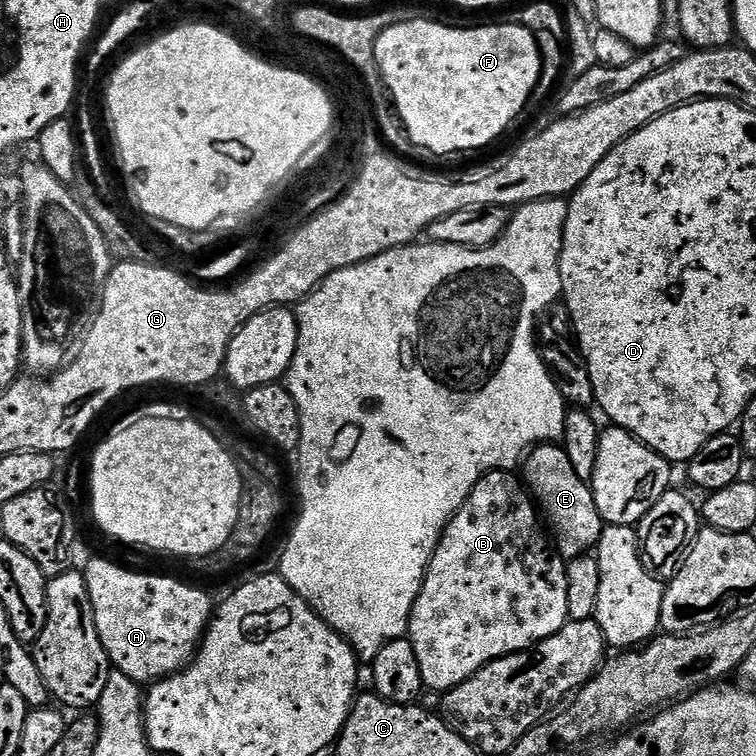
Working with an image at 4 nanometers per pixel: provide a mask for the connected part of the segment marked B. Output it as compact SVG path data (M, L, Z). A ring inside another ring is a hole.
M508 470L499 472L487 472L474 486L474 490L466 498L466 502L454 514L454 518L444 528L442 538L432 555L432 561L428 564L428 573L424 576L424 584L420 588L418 598L412 607L410 622L408 623L407 639L412 641L414 654L418 654L418 670L422 670L422 682L425 689L433 688L437 694L450 691L454 686L466 682L470 678L489 664L491 660L497 660L503 656L509 656L515 652L524 652L527 648L533 648L538 642L558 634L562 626L568 623L568 611L566 610L566 570L567 563L563 556L556 551L542 527L541 517L538 509L519 475Z

